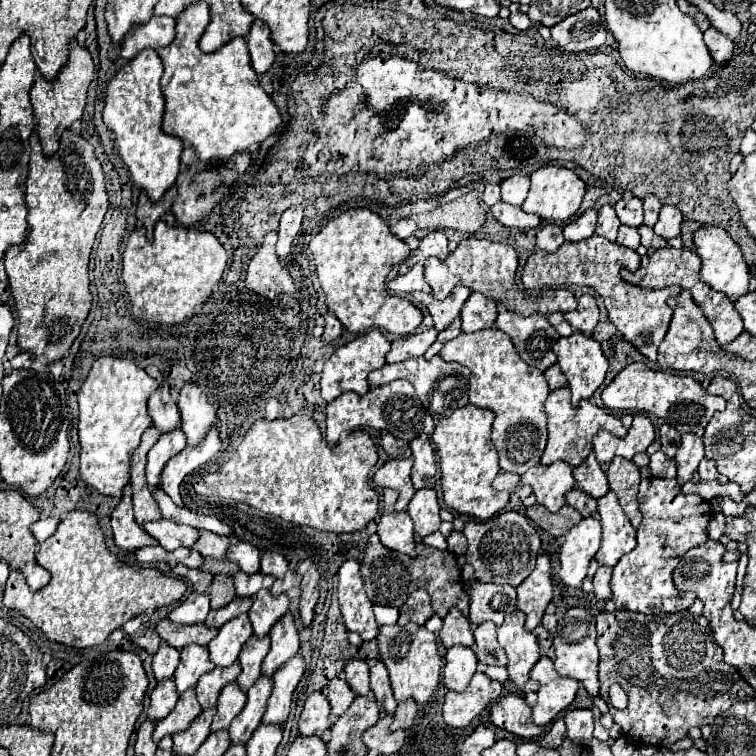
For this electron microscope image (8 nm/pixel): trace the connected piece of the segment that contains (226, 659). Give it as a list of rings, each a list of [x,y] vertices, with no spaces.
[[[246,614],[226,622],[220,630],[218,636],[208,644],[208,652],[210,652],[210,660],[218,666],[218,668],[226,668],[230,664],[236,662],[244,642],[252,636],[252,624],[248,620]]]

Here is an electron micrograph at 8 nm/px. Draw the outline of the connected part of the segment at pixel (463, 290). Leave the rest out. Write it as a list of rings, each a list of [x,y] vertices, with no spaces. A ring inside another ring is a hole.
[[[456,286],[452,290],[452,294],[444,300],[436,300],[432,294],[424,294],[424,292],[416,292],[414,298],[420,306],[424,306],[432,320],[434,320],[434,328],[440,332],[444,328],[448,328],[448,324],[460,314],[460,308],[464,306],[466,298],[472,294],[472,290],[468,286]]]

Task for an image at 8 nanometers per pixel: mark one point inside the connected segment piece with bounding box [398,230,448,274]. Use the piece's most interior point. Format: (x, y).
(435, 243)

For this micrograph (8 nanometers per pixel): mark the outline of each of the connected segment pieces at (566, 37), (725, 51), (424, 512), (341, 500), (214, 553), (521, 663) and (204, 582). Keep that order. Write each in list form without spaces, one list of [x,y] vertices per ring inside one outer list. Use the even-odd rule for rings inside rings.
[[[586,8],[574,16],[564,18],[552,28],[552,38],[564,50],[576,50],[578,42],[582,42],[580,50],[598,48],[606,42],[606,28],[600,20],[598,10]]]
[[[708,28],[704,32],[704,40],[706,40],[706,46],[708,46],[714,62],[722,64],[734,56],[734,44],[724,34],[720,34],[718,30]]]
[[[422,488],[416,490],[412,502],[408,504],[408,514],[414,520],[414,530],[420,536],[428,536],[432,532],[438,530],[440,526],[440,504],[438,504],[438,496],[434,488]]]
[[[306,416],[256,420],[246,432],[240,446],[230,452],[224,462],[216,460],[216,464],[220,464],[218,474],[214,474],[212,480],[206,482],[202,494],[232,498],[266,514],[280,516],[286,522],[310,526],[322,532],[356,532],[366,528],[368,522],[372,522],[378,514],[378,494],[370,486],[370,474],[376,460],[376,444],[364,430],[342,434],[336,444],[330,444],[322,438],[318,424]]]
[[[200,532],[198,542],[192,546],[196,552],[200,552],[202,556],[210,556],[216,560],[222,560],[226,556],[226,550],[230,546],[230,538],[228,536],[218,536],[214,532]]]
[[[514,610],[506,614],[504,624],[498,628],[498,642],[506,650],[508,656],[508,674],[510,682],[522,690],[528,682],[528,674],[532,666],[540,660],[538,640],[532,632],[524,630],[524,614]]]
[[[188,570],[186,580],[192,584],[194,592],[202,594],[202,592],[206,592],[206,588],[212,584],[212,574],[210,574],[210,572],[202,572],[202,570]]]

